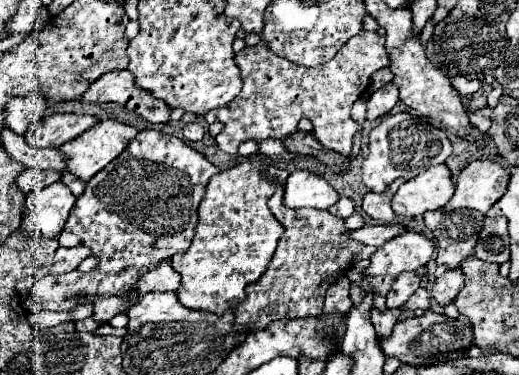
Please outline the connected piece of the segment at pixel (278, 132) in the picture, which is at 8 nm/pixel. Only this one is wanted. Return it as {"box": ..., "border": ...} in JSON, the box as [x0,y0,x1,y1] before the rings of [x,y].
{"box":[205,30,390,156],"border":[[[361,30],[357,36],[347,40],[335,58],[317,68],[305,68],[283,60],[275,56],[265,42],[259,42],[253,48],[243,48],[235,54],[235,62],[241,68],[243,78],[241,94],[227,106],[211,110],[205,116],[205,120],[223,122],[223,132],[215,140],[227,154],[237,154],[239,144],[245,140],[285,140],[297,132],[301,118],[309,118],[315,126],[315,138],[325,148],[349,156],[353,134],[357,132],[357,122],[351,120],[351,106],[367,88],[371,74],[390,66],[385,38],[367,30]]]}

